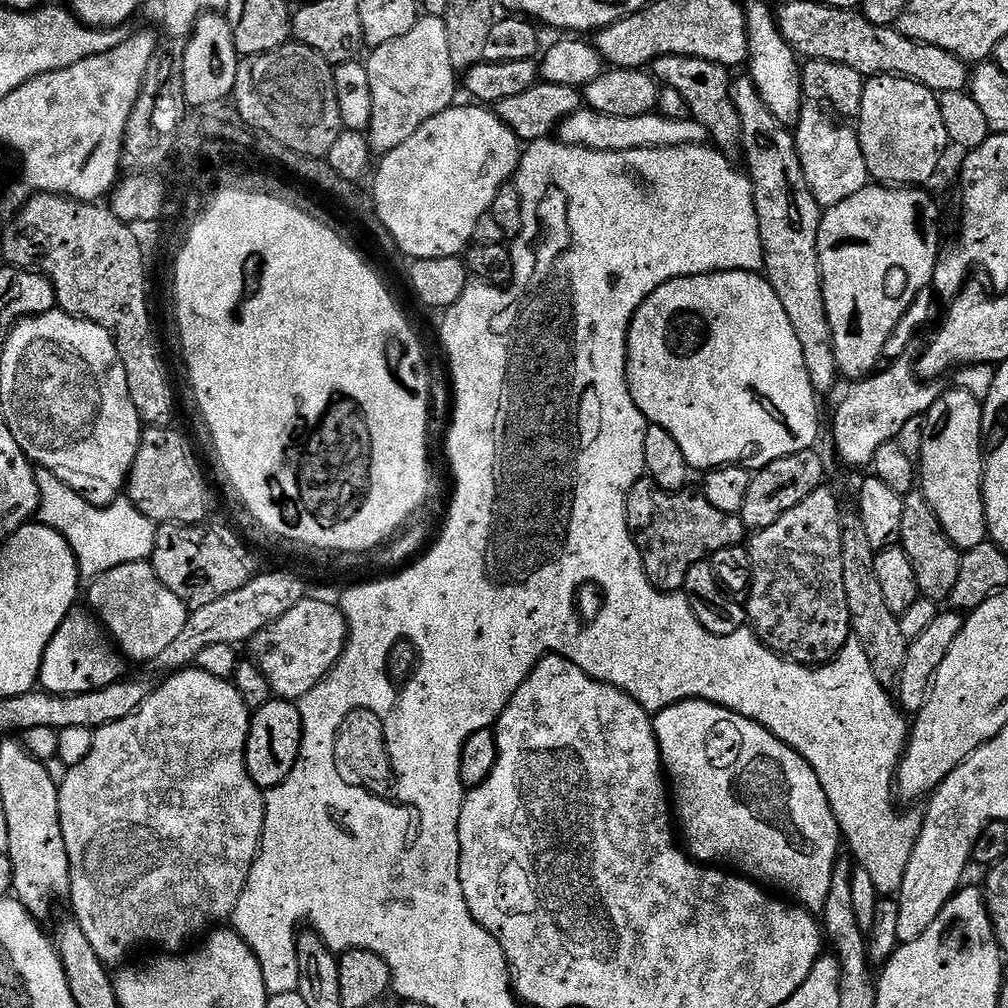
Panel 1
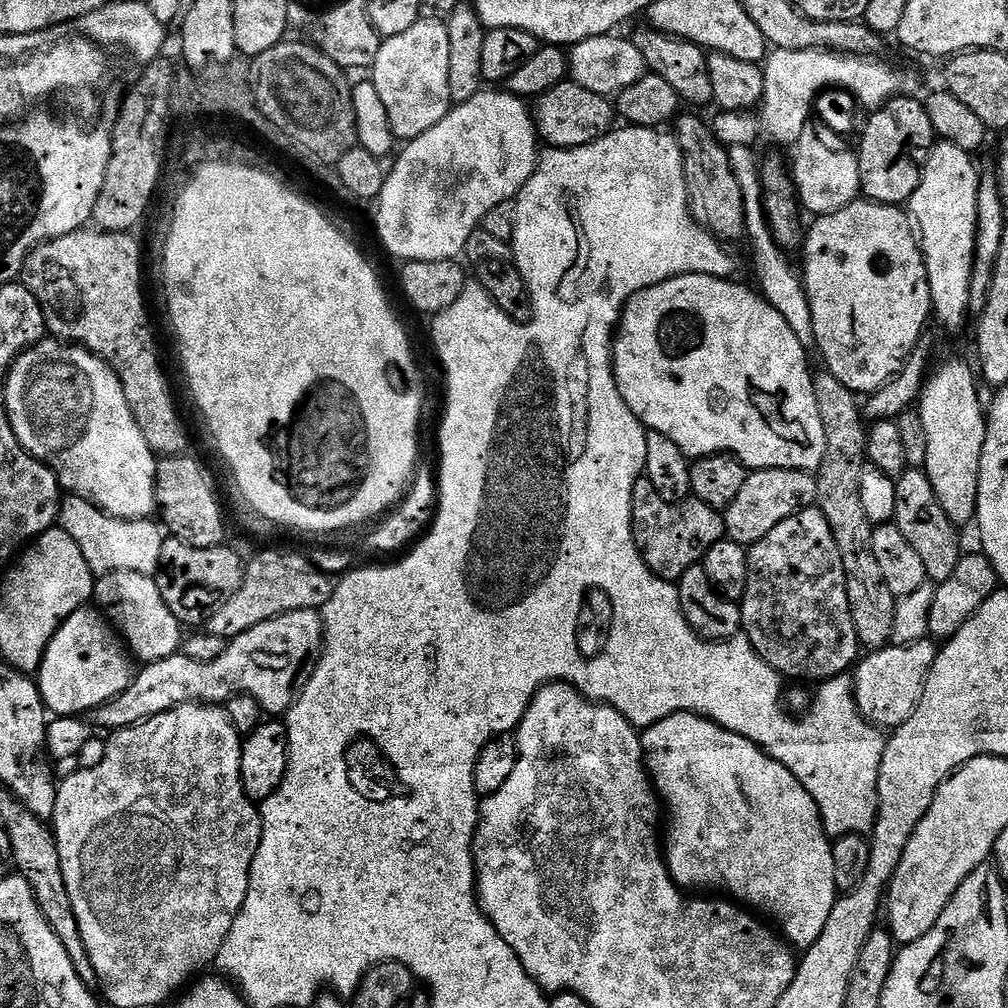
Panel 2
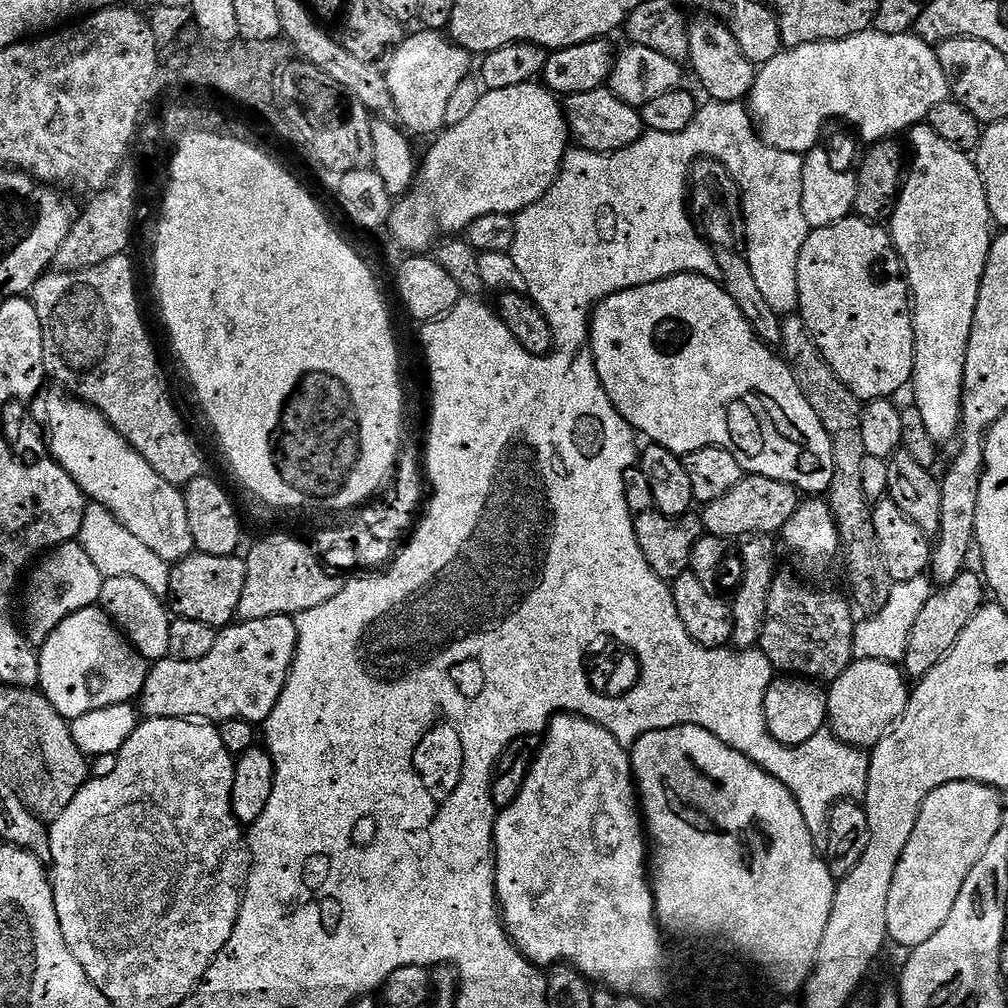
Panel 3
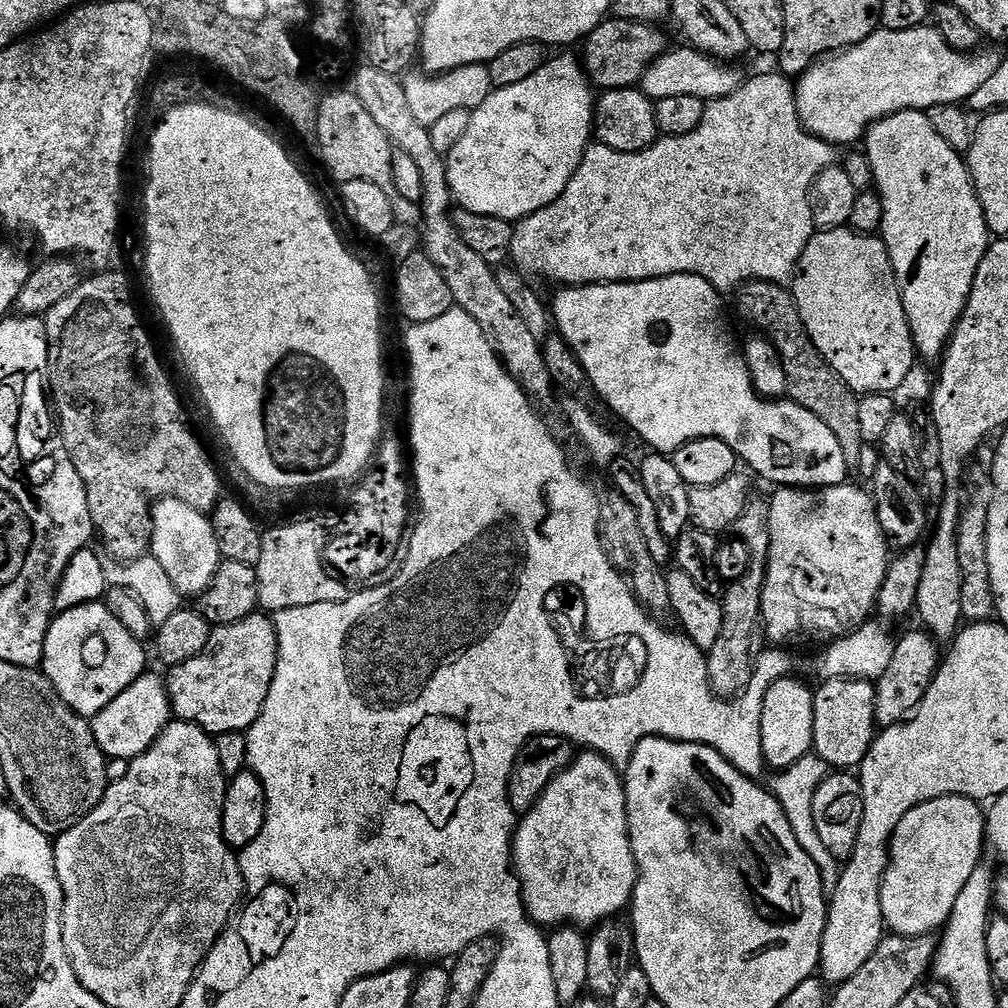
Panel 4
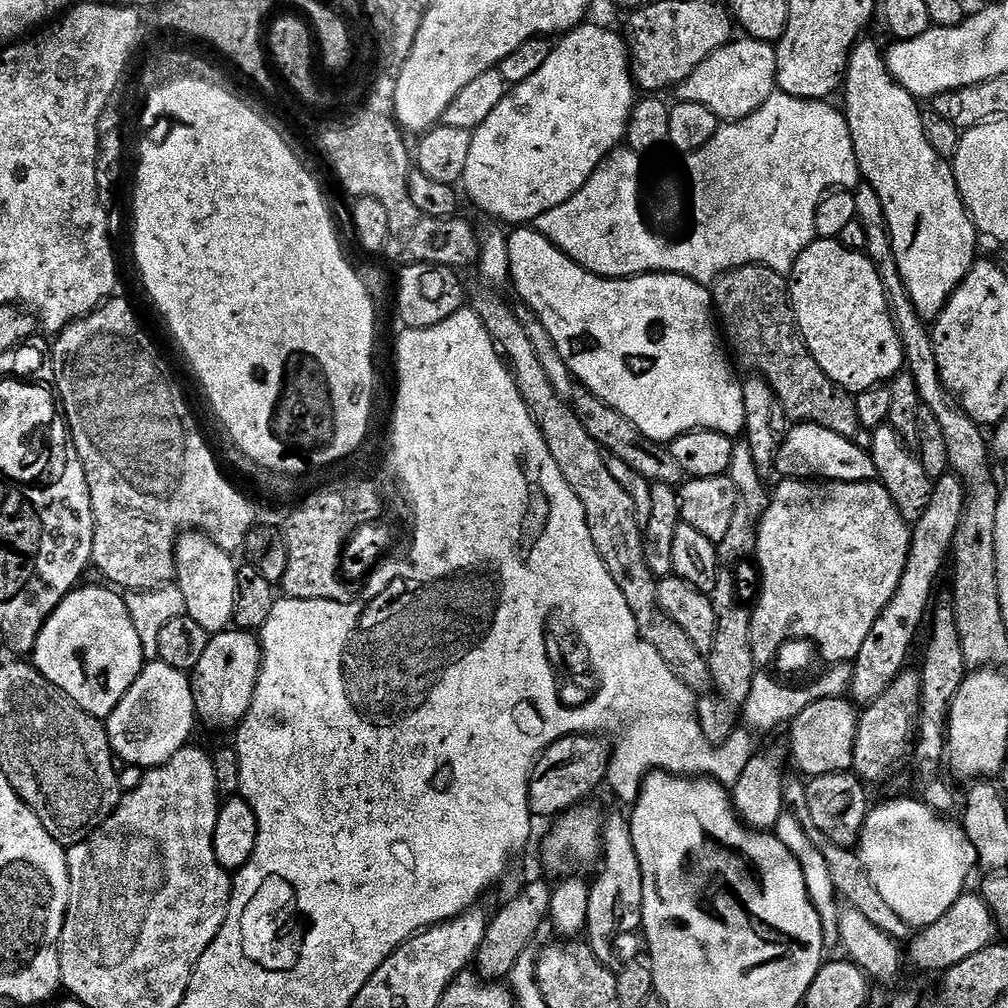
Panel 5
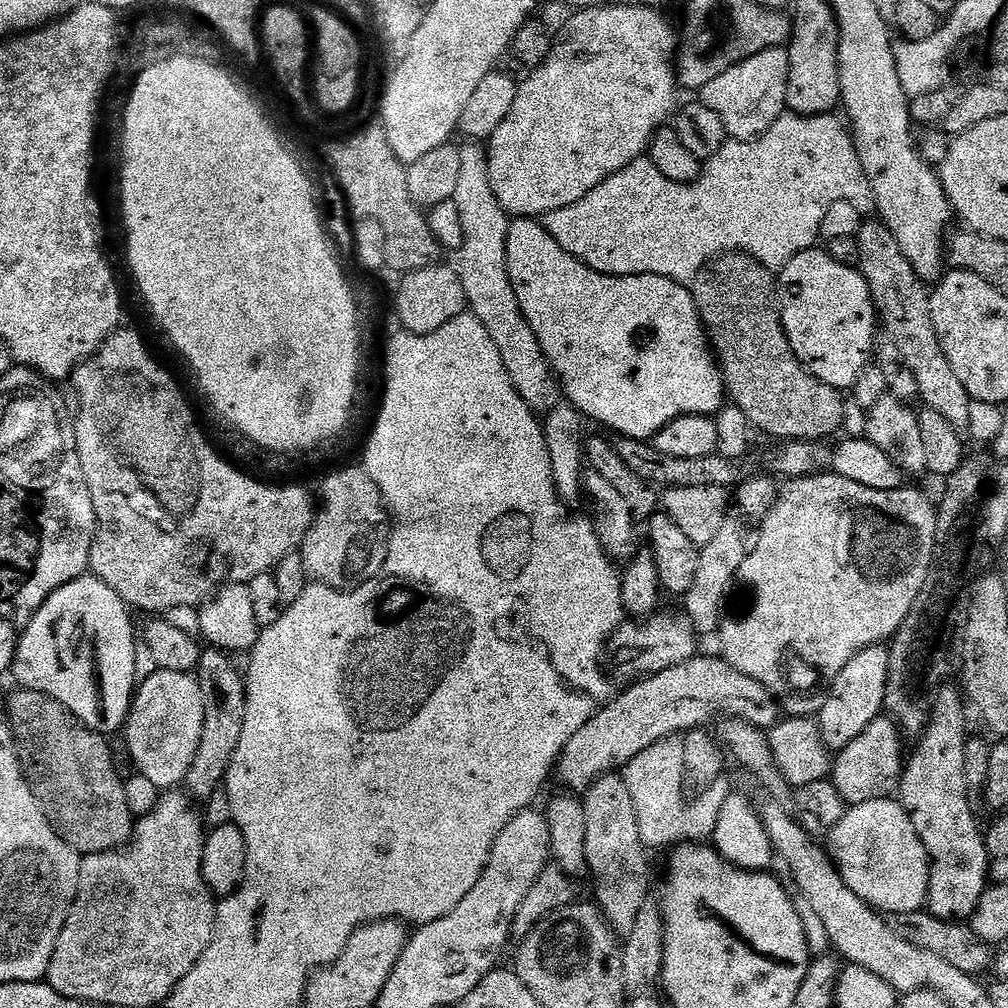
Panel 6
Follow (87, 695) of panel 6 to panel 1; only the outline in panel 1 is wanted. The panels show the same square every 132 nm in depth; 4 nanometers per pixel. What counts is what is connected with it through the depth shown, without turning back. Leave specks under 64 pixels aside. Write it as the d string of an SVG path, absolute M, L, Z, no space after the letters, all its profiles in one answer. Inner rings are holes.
M80 611L69 612L62 626L58 626L44 660L40 663L38 684L45 692L54 692L58 696L73 696L98 690L102 686L110 686L115 680L121 679L121 653L115 647L107 648L110 637L99 619L87 611Z

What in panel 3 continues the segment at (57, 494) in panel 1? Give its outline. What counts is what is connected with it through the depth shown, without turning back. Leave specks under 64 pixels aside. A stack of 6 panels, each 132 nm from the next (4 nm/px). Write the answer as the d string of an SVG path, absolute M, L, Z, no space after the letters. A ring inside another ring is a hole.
M89 503L85 507L78 542L84 547L86 554L90 554L94 566L98 566L105 578L138 578L138 582L146 582L146 586L150 586L156 596L168 596L172 573L169 561L158 558L158 554L154 554L150 546L144 545L135 534L130 534L130 530L126 530L126 526L122 526L122 522L118 522L118 518L114 518L114 514L106 506Z

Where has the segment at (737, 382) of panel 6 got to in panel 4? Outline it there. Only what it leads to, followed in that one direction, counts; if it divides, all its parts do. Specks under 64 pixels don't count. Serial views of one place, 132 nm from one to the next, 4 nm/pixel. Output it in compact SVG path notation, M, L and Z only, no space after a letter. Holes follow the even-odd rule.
M754 281L739 289L740 312L753 324L757 333L763 334L778 350L782 358L782 366L786 366L786 382L788 383L787 399L798 406L810 410L814 418L822 418L826 426L830 426L834 438L838 438L838 446L842 446L842 454L849 458L857 458L865 444L862 429L858 423L858 406L861 397L842 382L840 375L818 354L802 318L798 314L796 299L785 285L771 284L768 281Z

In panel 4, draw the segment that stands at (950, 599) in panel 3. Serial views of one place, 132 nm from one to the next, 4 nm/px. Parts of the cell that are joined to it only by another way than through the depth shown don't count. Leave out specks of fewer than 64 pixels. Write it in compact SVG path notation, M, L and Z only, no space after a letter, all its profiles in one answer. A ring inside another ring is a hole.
M927 631L908 632L904 637L895 641L893 657L890 666L882 674L879 680L875 681L876 686L876 722L881 729L893 728L896 724L903 724L909 716L915 712L916 707L926 698L926 690L930 690L930 682L936 677L936 671L940 669L942 659L942 648L937 639Z

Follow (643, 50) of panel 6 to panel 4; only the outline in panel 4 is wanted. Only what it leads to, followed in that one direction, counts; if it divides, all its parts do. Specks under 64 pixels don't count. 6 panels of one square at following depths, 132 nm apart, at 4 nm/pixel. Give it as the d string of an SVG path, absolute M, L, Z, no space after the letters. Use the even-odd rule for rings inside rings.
M556 56L553 60L551 57L538 74L515 86L495 89L482 106L471 109L470 127L465 137L447 155L448 184L455 203L465 212L486 214L509 222L519 222L550 206L550 202L557 200L562 190L570 186L570 180L590 146L594 136L596 102L583 63L572 56Z

